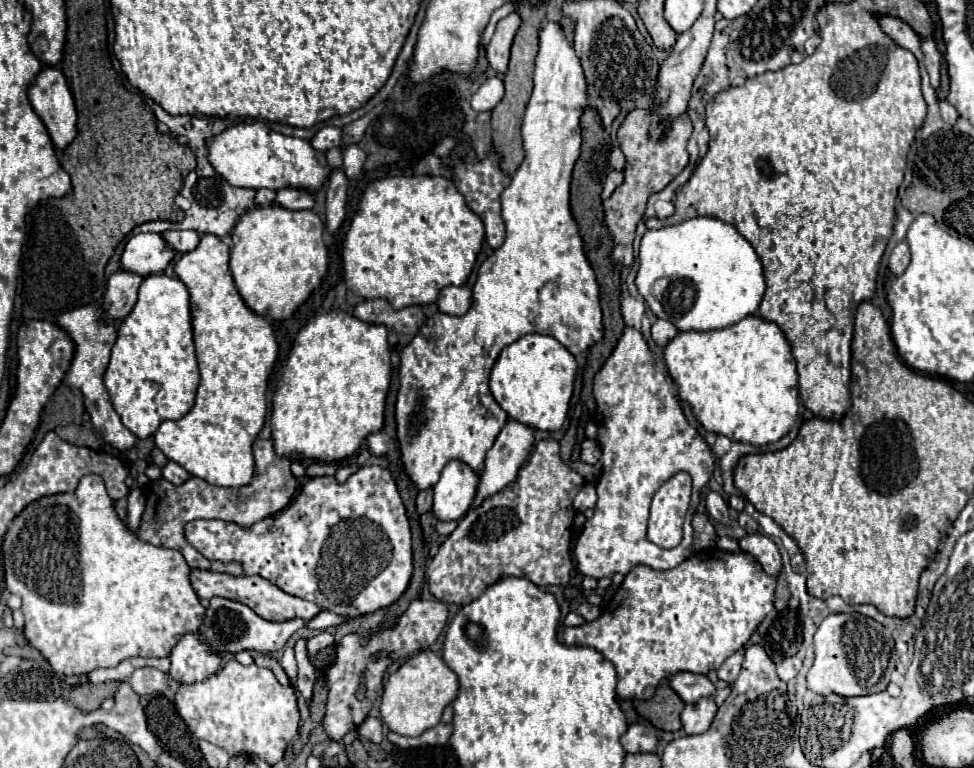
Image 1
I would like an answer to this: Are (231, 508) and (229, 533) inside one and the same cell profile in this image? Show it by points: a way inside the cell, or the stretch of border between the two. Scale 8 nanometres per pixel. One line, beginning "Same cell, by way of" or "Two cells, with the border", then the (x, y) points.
Two cells, with the border (191, 522), (191, 520), (198, 519), (224, 520), (225, 522), (235, 523), (240, 527), (246, 528), (271, 516)

